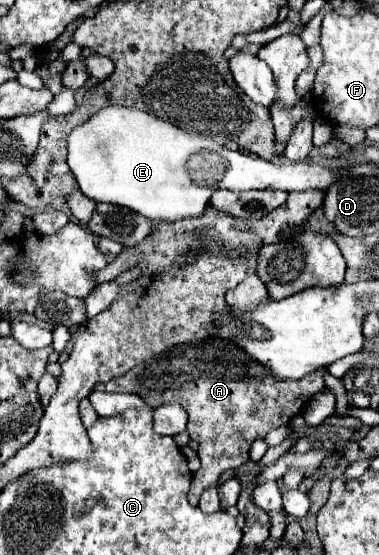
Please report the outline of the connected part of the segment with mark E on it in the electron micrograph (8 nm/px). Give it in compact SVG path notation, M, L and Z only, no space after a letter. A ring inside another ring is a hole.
M109 105L89 117L85 123L75 127L67 139L67 163L73 171L77 185L85 197L91 197L95 203L111 203L119 207L127 207L149 221L179 221L187 217L199 217L209 205L213 191L229 189L229 191L249 191L249 189L279 189L279 191L307 191L321 189L325 191L337 177L337 171L325 169L321 165L309 163L273 163L255 155L247 155L243 151L231 151L225 145L215 143L203 135L187 133L167 121L157 119L151 113ZM193 155L193 181L189 171L189 161Z

